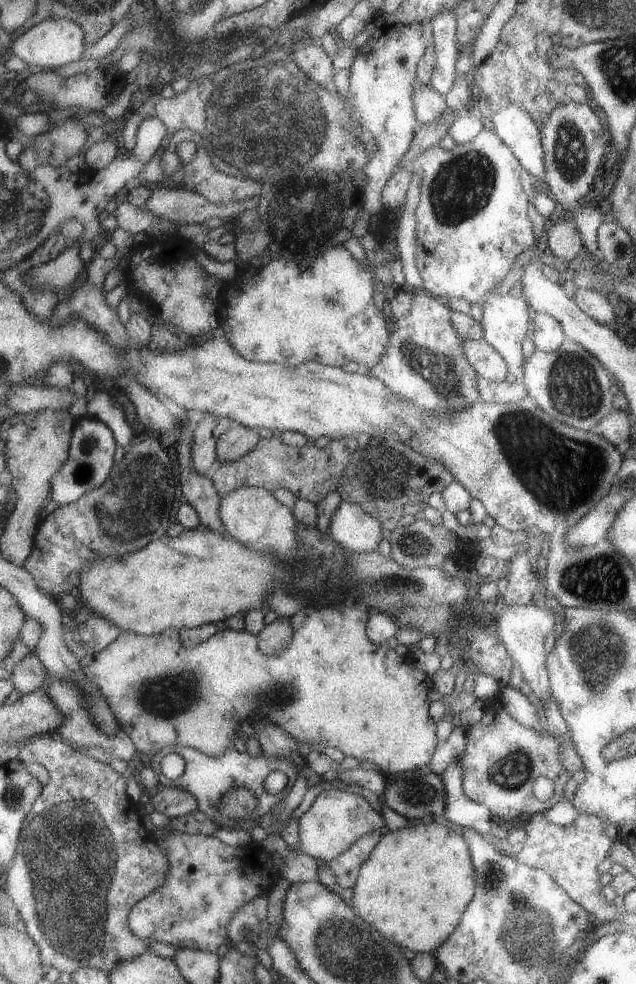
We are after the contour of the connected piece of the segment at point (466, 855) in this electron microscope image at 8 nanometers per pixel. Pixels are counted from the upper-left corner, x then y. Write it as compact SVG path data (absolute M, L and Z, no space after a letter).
M430 822L411 824L396 831L385 831L379 848L360 868L361 876L353 890L352 906L357 908L357 914L373 924L385 938L393 940L397 946L418 953L434 953L455 932L461 922L463 912L473 900L477 876L468 841L455 828L449 828L445 822Z

